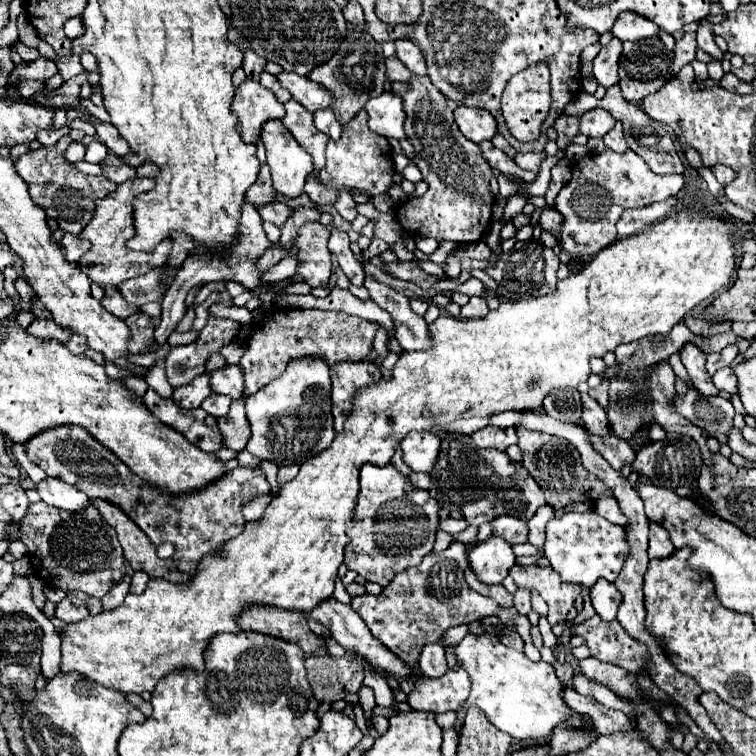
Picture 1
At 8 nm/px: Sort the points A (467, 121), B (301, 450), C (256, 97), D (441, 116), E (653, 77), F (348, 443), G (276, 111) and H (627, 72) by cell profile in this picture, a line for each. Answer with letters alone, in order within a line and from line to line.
A
B
C G
D
E H
F

